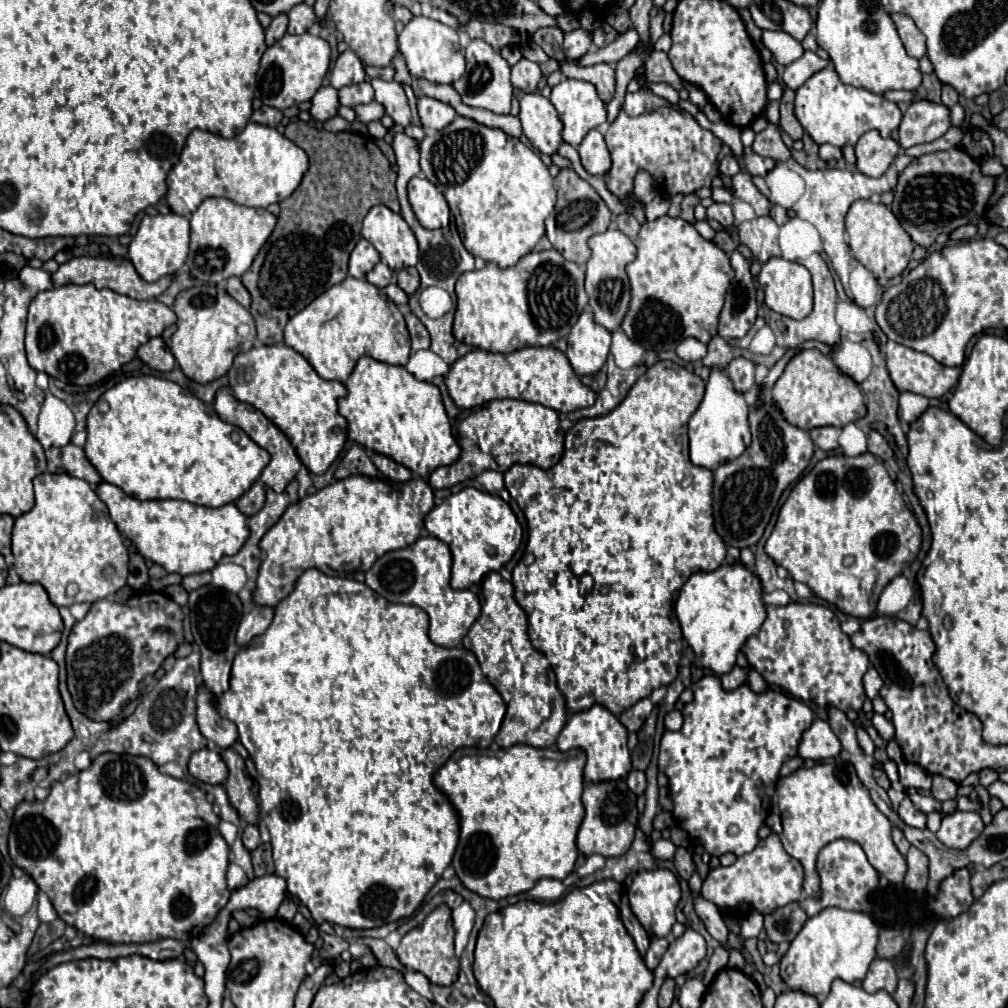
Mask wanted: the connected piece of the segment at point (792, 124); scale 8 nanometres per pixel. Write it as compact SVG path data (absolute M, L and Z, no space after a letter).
M785 87L783 98L781 98L781 120L779 120L779 126L787 136L791 136L791 140L801 140L803 126L797 122L795 114L793 114L793 98L795 98L795 92L791 88Z

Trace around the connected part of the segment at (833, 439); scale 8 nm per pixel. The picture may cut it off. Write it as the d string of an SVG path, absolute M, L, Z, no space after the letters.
M823 426L823 428L813 428L811 432L811 438L813 438L813 444L825 452L831 452L839 446L839 434L841 434L841 428L835 428L835 426Z

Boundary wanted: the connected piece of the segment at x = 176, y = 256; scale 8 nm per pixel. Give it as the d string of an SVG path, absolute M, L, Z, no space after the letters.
M171 212L171 214L157 214L145 216L139 224L137 234L129 244L129 260L133 262L137 274L147 282L157 282L163 276L175 274L187 258L189 252L189 220Z

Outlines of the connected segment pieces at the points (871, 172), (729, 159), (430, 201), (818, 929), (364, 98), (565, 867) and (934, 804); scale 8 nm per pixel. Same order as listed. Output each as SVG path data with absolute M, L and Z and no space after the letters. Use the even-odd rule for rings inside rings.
M877 130L865 132L855 144L857 168L859 172L873 178L883 176L899 152L901 152L901 146L891 136L883 138Z
M725 156L725 158L721 160L721 164L719 164L719 170L721 170L721 174L725 174L725 176L735 176L735 174L741 172L739 162L737 162L733 156Z
M415 176L409 182L409 202L419 220L419 224L427 230L447 228L451 222L451 214L443 192L431 184L427 178Z
M825 908L817 916L809 918L799 936L795 936L791 942L787 954L781 960L781 978L791 990L799 990L811 996L827 996L835 978L847 978L847 982L865 978L869 964L877 956L877 940L879 926L875 920L871 920L871 916L841 908ZM789 966L793 966L793 974L785 972Z
M369 82L351 84L339 90L339 102L341 106L359 106L373 102L373 88Z
M515 744L505 750L459 748L435 774L435 786L451 800L459 814L459 844L451 866L461 884L491 900L503 900L531 890L541 878L563 880L573 872L577 860L575 836L583 822L585 808L581 804L583 792L583 750L559 752L553 748L533 748Z
M915 794L915 796L911 796L911 800L913 800L913 804L915 804L921 812L925 812L925 814L929 814L929 812L941 812L941 802L935 800L933 796Z

